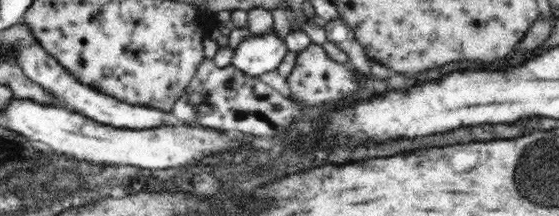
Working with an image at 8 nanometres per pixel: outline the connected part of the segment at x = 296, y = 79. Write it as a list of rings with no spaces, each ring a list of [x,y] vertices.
[[[312,42],[302,52],[298,52],[293,69],[285,76],[290,89],[290,98],[304,107],[322,106],[330,102],[338,104],[340,100],[360,92],[359,74],[348,64],[332,60],[321,44]]]

